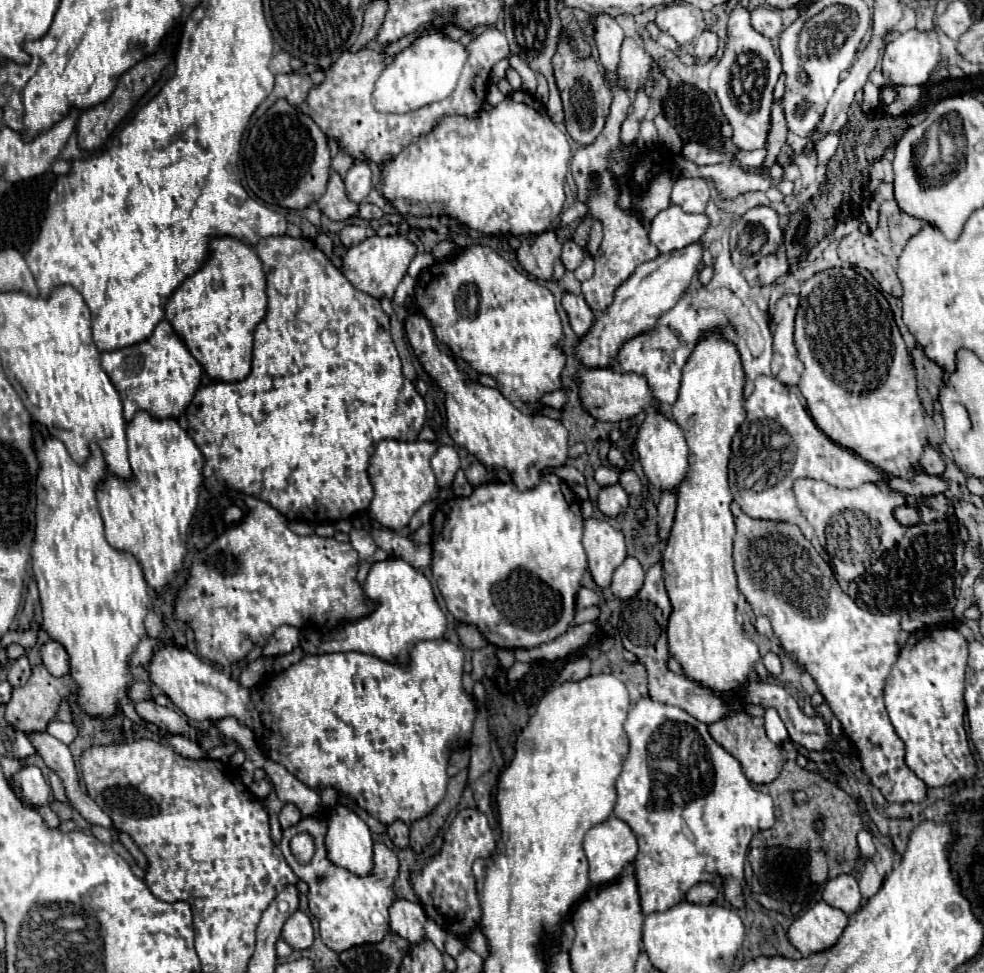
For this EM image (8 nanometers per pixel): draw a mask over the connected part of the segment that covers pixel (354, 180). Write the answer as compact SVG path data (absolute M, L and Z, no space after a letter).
M366 161L354 163L348 175L344 177L344 185L346 185L348 199L354 203L362 203L372 189L372 173L370 173L368 163Z

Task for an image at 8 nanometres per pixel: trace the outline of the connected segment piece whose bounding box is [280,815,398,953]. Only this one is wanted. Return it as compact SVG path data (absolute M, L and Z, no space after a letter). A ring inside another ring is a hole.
M304 817L298 825L284 829L280 849L284 853L286 863L292 867L292 871L308 883L308 907L310 913L318 919L318 931L322 935L322 941L332 951L346 951L354 945L362 943L378 943L390 929L388 929L388 907L392 903L392 887L394 879L398 877L398 857L394 851L390 851L384 843L374 845L374 875L368 877L356 877L350 875L350 871L334 867L326 859L326 819L320 817ZM296 833L310 833L314 837L316 853L308 865L300 865L294 855L290 853L290 839Z

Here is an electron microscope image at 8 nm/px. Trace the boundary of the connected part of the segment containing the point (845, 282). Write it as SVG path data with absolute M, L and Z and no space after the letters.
M848 265L820 271L800 289L794 341L798 357L804 363L798 389L808 403L810 415L814 415L814 423L818 423L818 427L822 427L822 431L826 431L834 443L854 451L886 475L912 481L918 471L918 459L928 447L928 439L924 411L918 399L914 365L894 323L894 315L886 297Z

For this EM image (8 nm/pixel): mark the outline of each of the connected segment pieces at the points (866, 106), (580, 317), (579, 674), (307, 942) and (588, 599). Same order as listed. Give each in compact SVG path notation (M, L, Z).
M866 83L864 85L864 101L862 101L862 111L874 111L880 103L880 91L876 85L872 83Z
M564 293L562 307L566 309L566 313L570 317L570 325L572 325L574 333L578 337L584 337L588 333L588 329L592 327L594 319L596 319L594 311L588 307L584 297L582 295L574 295L574 293Z
M586 657L582 659L576 659L576 661L570 661L562 673L560 673L560 683L564 681L580 681L584 677L590 675L590 661Z
M296 911L290 915L282 927L282 939L292 947L292 949L308 949L314 943L314 929L302 911Z
M580 589L580 595L576 597L576 609L584 609L584 607L590 607L590 605L596 605L598 599L596 595L590 591L590 589Z

